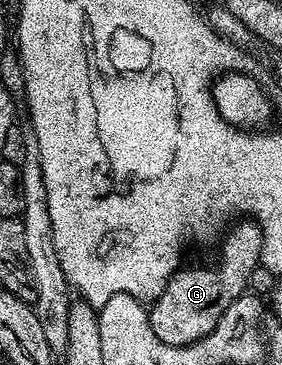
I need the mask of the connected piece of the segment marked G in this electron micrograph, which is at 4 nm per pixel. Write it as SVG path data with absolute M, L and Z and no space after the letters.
M255 224L245 225L249 226L232 227L233 234L231 230L224 239L225 252L221 263L214 270L179 270L167 284L163 296L148 307L151 332L155 332L163 344L190 346L207 337L219 324L223 312L246 293L249 274L261 261L261 230Z

